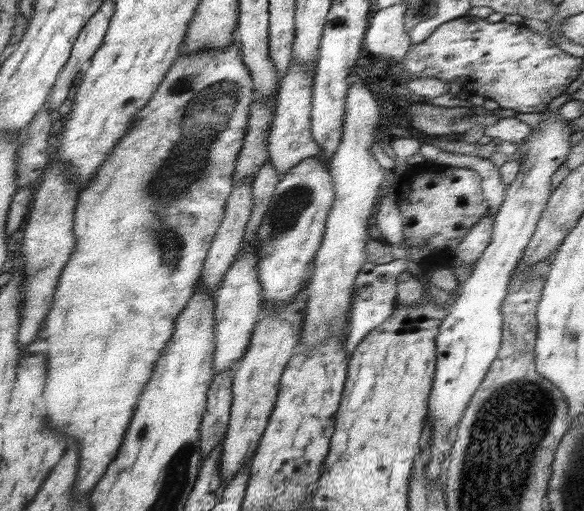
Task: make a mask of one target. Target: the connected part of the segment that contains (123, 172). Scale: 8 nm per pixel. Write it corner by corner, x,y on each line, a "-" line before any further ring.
234,39
233,43
218,50
197,50
193,53
180,54
169,69
167,77
148,101
148,105
144,107
145,111
141,110
137,113
132,126
124,135
125,139
117,143
117,149
108,155
109,159
96,171
96,174
92,175
90,182
87,182
79,193
74,222
77,244
68,265
64,267
60,275
52,309
45,318
43,326
49,347
49,355
47,355
49,357
49,379
45,387
47,415
49,419
53,419
53,427
57,427
57,431
69,435
69,439
81,439
81,469
83,469
81,471
81,495
91,493
99,477
105,473
103,469
107,469
107,465
116,458
113,453
117,453
121,442
124,441
123,437
127,435
141,393
148,385
149,379
153,377
152,373
156,369
157,359
161,358
165,346
172,338
176,319
187,307
189,299
196,291
204,269
204,262
208,257
208,250
216,231
220,229
228,197
234,188
237,157
244,147
248,133
250,105
256,101
256,96
251,71
246,66

